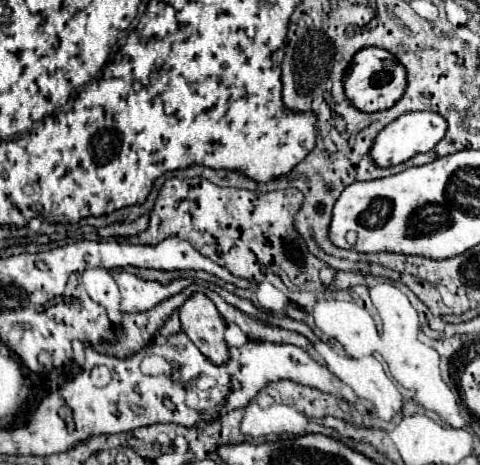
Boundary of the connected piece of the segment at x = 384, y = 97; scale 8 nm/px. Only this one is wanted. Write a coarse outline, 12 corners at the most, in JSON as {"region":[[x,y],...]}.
{"region":[[363,47],[349,63],[349,103],[375,113],[407,87],[405,67],[385,49]]}

